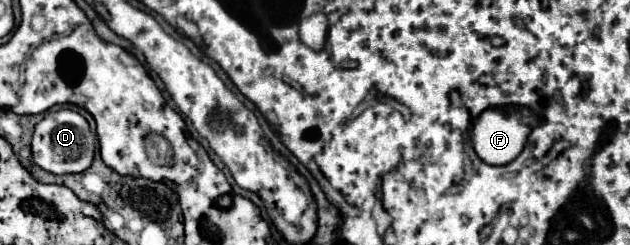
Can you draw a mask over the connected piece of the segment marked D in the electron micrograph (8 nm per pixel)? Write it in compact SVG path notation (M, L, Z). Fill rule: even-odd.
M59 109L59 111L47 113L43 121L35 125L31 147L33 147L33 163L39 165L41 169L55 175L81 173L89 169L93 163L95 135L91 133L89 123L81 113L71 109Z

